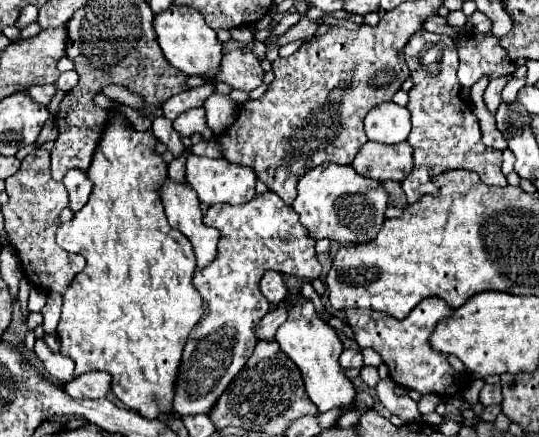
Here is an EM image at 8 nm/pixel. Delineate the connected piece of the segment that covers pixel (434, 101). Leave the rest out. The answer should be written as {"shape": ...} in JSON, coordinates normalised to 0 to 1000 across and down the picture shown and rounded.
{"shape":[[[777,66],[751,103],[751,140],[763,162],[766,204],[759,208],[759,259],[763,259],[763,309],[755,327],[766,336],[770,387],[748,414],[748,437],[759,465],[774,465],[785,446],[811,446],[803,405],[837,387],[870,387],[892,400],[904,423],[937,428],[941,410],[929,396],[929,346],[900,336],[892,327],[889,277],[878,263],[874,236],[852,222],[855,190],[848,181],[848,112],[833,80],[807,80]]]}

